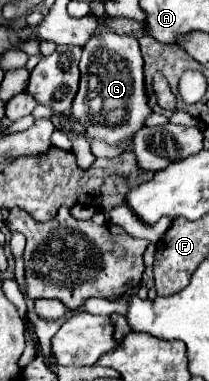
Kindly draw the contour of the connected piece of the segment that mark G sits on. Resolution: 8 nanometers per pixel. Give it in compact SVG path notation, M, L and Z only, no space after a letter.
M100 21L96 33L82 47L80 89L72 105L72 115L82 123L82 127L86 127L88 139L118 143L144 127L144 121L152 111L144 91L142 65L144 61L138 39L130 35L118 35Z

